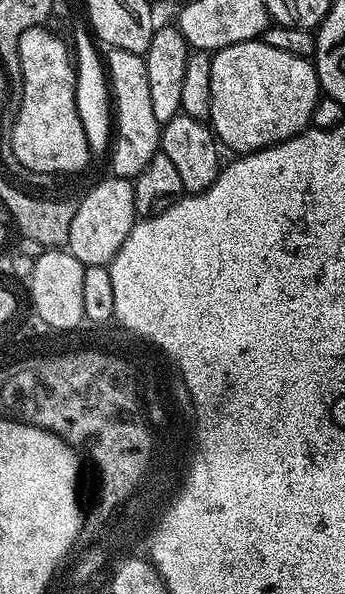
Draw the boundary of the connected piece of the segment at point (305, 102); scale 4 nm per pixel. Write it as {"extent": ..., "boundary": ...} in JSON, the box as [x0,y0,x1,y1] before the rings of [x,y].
{"extent":[209,38,320,153],"boundary":[[[257,38],[223,47],[212,58],[209,126],[223,148],[249,153],[305,131],[320,98],[318,73],[310,59],[276,49]]]}

